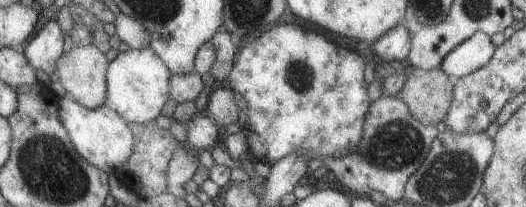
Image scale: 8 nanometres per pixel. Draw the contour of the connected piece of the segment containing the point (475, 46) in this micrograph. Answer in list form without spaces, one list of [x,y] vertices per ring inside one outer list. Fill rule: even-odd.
[[[475,32],[445,55],[440,68],[452,80],[466,76],[485,65],[494,49],[486,33]]]

